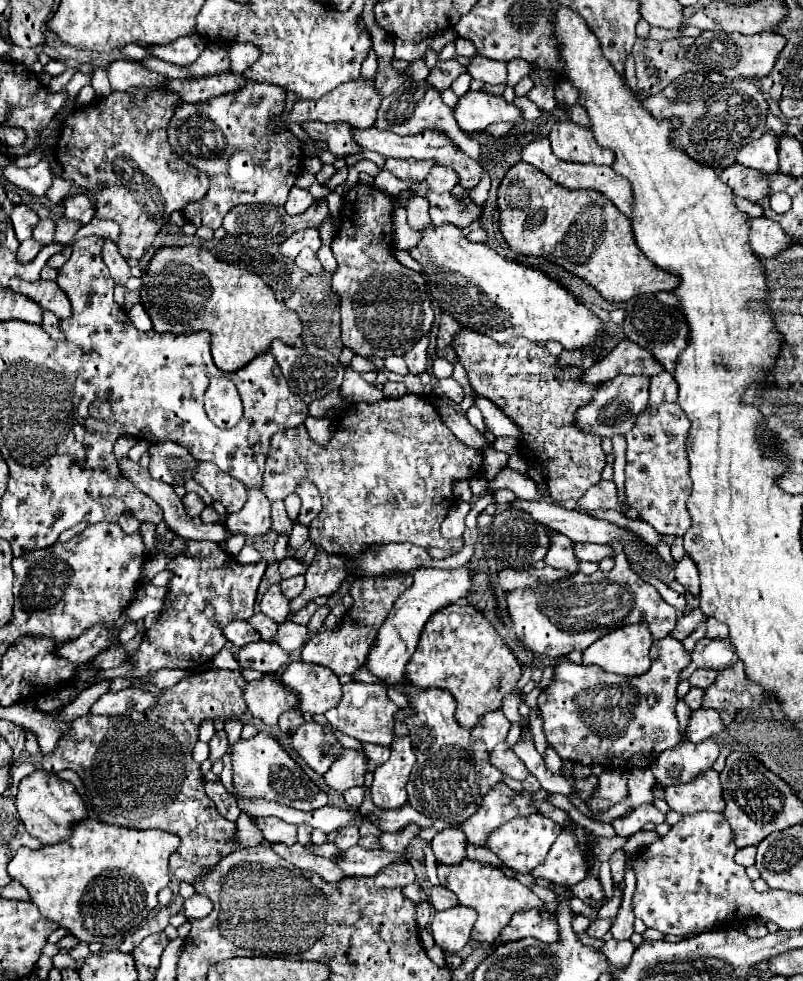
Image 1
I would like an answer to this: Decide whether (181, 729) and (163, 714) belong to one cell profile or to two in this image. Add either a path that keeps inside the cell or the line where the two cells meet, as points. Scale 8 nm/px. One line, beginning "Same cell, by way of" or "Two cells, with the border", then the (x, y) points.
Same cell, by way of (169, 724)

